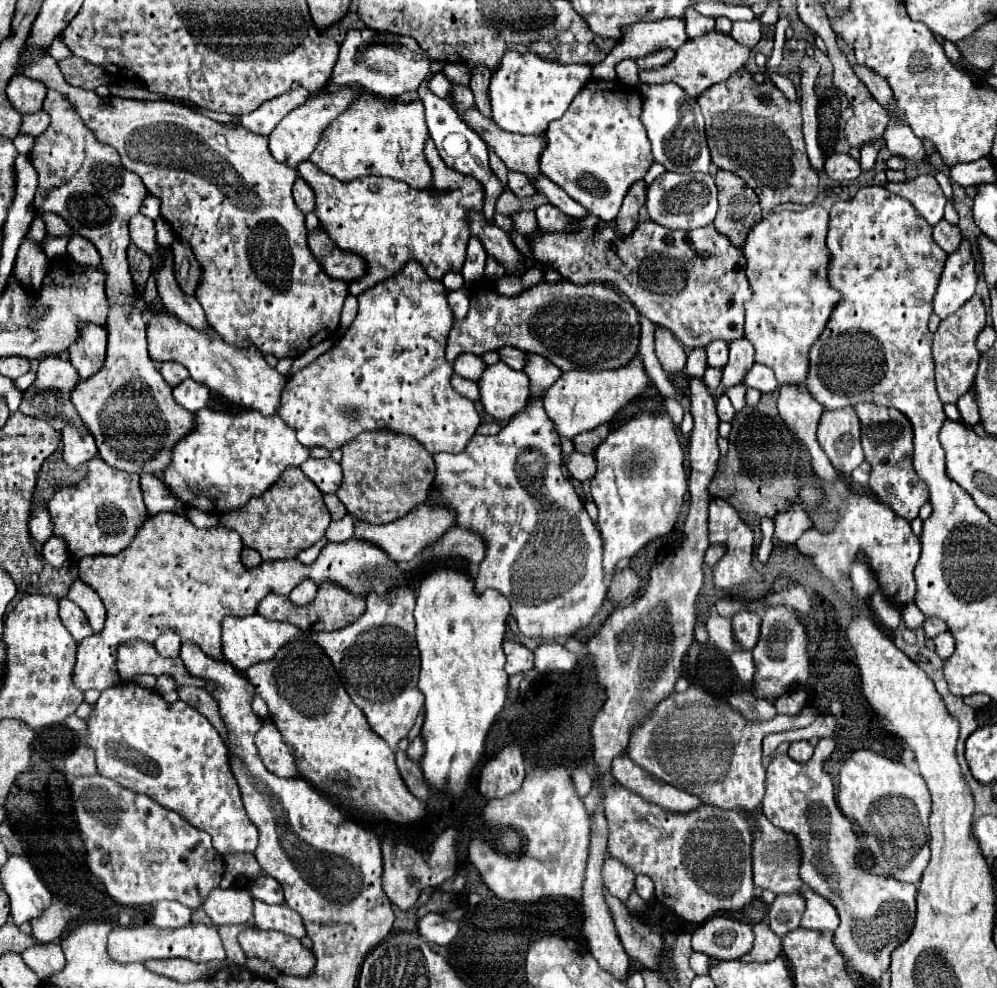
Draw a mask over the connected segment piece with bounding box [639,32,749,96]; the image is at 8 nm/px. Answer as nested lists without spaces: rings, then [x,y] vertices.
[[[709,32],[703,34],[699,38],[687,40],[675,54],[675,60],[669,64],[669,68],[655,68],[651,72],[639,72],[639,80],[641,82],[651,82],[651,84],[659,84],[665,80],[677,80],[679,84],[683,84],[685,92],[689,92],[689,96],[699,96],[699,92],[707,90],[709,86],[729,80],[749,58],[749,48],[737,44],[731,36],[721,34],[721,32]]]

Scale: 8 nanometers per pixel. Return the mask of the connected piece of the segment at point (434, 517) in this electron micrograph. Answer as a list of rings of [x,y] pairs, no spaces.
[[[425,502],[425,504],[419,504],[419,508],[413,508],[413,512],[409,516],[405,516],[403,520],[395,520],[391,524],[373,526],[373,524],[367,524],[367,522],[355,522],[355,538],[373,542],[373,544],[381,546],[393,560],[405,562],[405,560],[411,560],[417,554],[421,554],[425,546],[429,546],[439,536],[443,536],[443,532],[449,530],[451,526],[455,526],[453,512],[449,512],[443,506],[429,506]]]

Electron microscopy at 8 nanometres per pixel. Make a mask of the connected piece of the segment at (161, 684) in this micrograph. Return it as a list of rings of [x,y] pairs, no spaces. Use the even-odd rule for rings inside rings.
[[[157,676],[157,684],[155,684],[155,690],[159,694],[167,694],[171,690],[177,690],[177,684],[171,676]]]

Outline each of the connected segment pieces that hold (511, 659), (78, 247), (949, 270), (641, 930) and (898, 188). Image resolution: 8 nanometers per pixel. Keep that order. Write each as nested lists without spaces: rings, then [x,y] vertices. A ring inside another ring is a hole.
[[[505,640],[505,642],[503,642],[503,650],[505,650],[505,654],[507,654],[505,670],[507,670],[509,676],[533,668],[533,652],[527,650],[523,644]]]
[[[79,234],[71,236],[69,246],[67,246],[67,254],[81,266],[99,266],[101,264],[101,256],[99,256],[97,248]]]
[[[967,240],[961,242],[959,250],[949,254],[945,262],[945,270],[935,294],[935,314],[945,320],[955,310],[961,308],[963,302],[967,302],[975,294],[975,260],[971,256],[971,244]]]
[[[605,892],[607,896],[607,904],[611,908],[613,920],[615,920],[615,928],[617,934],[621,938],[621,944],[625,948],[625,952],[639,960],[643,966],[657,970],[661,956],[665,952],[665,940],[661,934],[653,932],[649,926],[645,924],[635,924],[635,920],[631,918],[629,910],[625,908],[625,904],[619,898],[613,898]]]
[[[917,176],[901,184],[887,182],[883,184],[883,188],[901,198],[907,198],[931,226],[935,226],[943,218],[943,208],[947,204],[947,198],[943,196],[943,190],[933,176]]]

